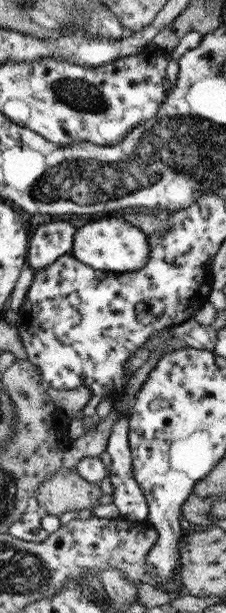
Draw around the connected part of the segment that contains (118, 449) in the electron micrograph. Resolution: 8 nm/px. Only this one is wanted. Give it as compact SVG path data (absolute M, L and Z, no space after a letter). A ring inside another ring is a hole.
M129 414L117 417L111 427L106 451L111 456L109 477L113 486L113 503L119 509L120 518L133 523L147 523L148 504L139 484L133 478L131 447L129 447Z

